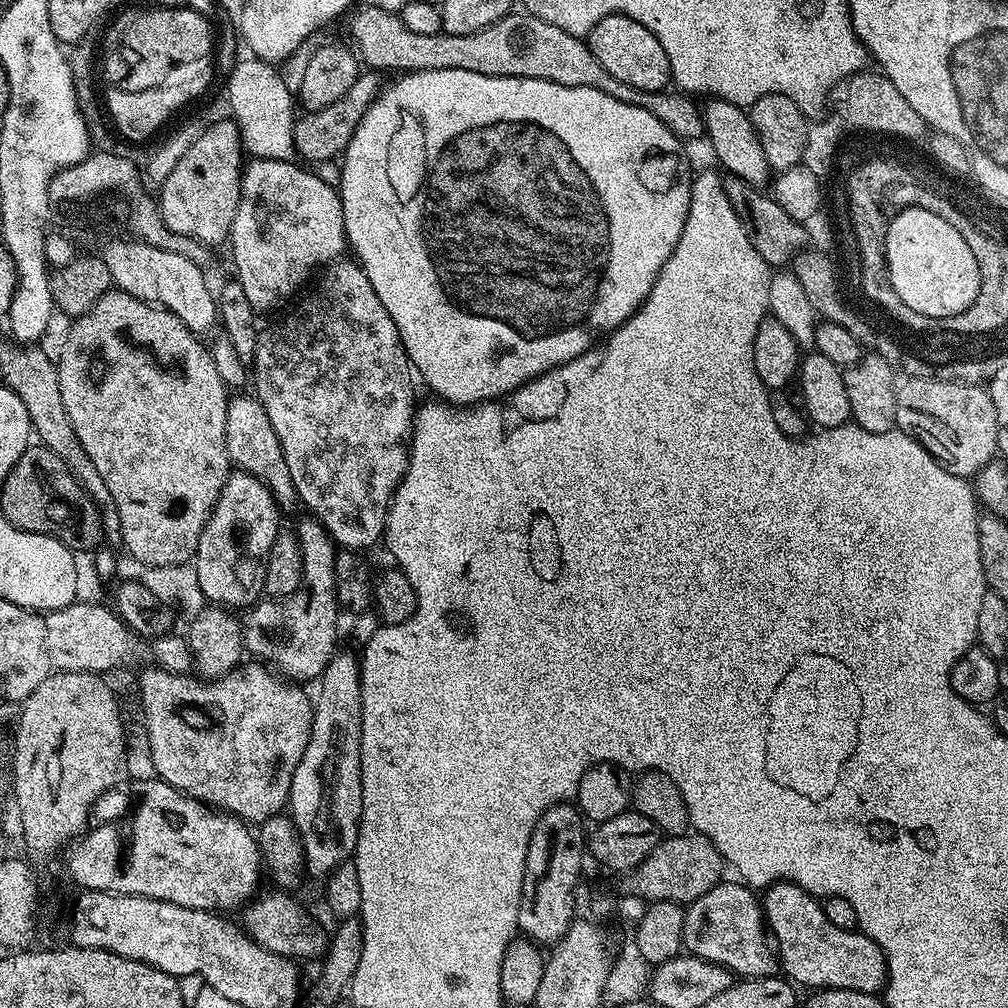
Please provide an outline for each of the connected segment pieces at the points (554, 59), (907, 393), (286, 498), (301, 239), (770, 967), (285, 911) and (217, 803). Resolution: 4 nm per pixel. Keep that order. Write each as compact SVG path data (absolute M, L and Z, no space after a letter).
M360 6L347 17L347 39L357 57L369 69L381 70L386 74L470 70L474 74L487 76L521 76L549 80L571 88L593 88L602 94L610 94L610 98L618 98L618 102L650 110L650 114L654 114L654 118L658 118L658 122L667 126L681 141L696 140L699 136L701 139L705 135L704 117L691 95L679 90L647 92L621 82L610 74L610 70L606 70L606 66L602 66L602 62L598 62L587 39L566 34L566 30L558 30L558 26L542 22L542 18L519 11L503 16L498 22L486 26L486 30L478 30L474 34L450 34L445 31L440 34L418 34L410 30L397 13Z
M930 378L905 379L896 390L896 428L917 440L947 472L955 476L975 477L986 465L993 463L998 452L998 414L994 410L991 391L979 384L938 382Z
M236 394L228 401L226 410L226 450L228 459L241 472L249 472L254 478L261 480L276 500L277 508L297 507L298 497L294 478L290 478L290 469L286 466L286 454L282 454L282 442L278 442L278 434L274 434L274 426L255 395Z
M252 158L242 169L238 214L234 214L230 245L232 244L232 260L236 263L235 279L242 282L242 290L246 290L252 307L257 310L276 308L283 300L291 301L313 279L317 270L323 269L333 260L341 259L346 252L344 215L339 191L325 181L323 175L315 176L314 173L307 172L312 170L299 166L304 167L292 160Z
M743 882L715 884L702 898L687 905L684 914L685 953L714 962L740 978L775 976L778 957L764 923L764 909L757 893Z
M271 890L272 892L261 891L259 895L248 901L243 905L242 913L244 912L244 921L242 927L248 937L254 942L258 942L258 946L262 946L266 950L270 950L279 956L287 956L289 958L301 958L305 956L306 959L312 960L323 957L328 951L329 933L324 933L310 917L304 913L304 908L295 900L295 895L289 894L284 890Z
M260 662L248 663L252 664L245 663L243 666L233 668L224 676L209 680L197 678L192 674L168 672L159 666L151 666L152 668L146 669L140 676L140 704L144 707L144 720L148 723L148 752L152 755L152 768L156 771L153 773L170 786L177 788L179 792L186 793L190 798L200 800L203 804L221 812L227 812L230 816L239 816L249 825L259 826L262 821L268 820L271 816L279 816L285 811L290 786L294 782L294 770L298 770L298 762L302 762L302 750L306 750L306 742L310 742L314 704L310 696L300 689L303 687L285 682L271 667Z

